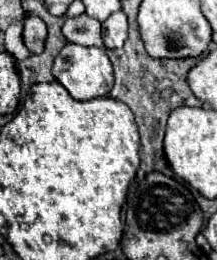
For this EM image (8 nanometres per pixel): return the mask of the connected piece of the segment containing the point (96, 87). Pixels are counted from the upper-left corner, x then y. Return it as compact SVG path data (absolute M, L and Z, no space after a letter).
M67 43L53 63L53 75L55 79L71 93L73 99L87 101L95 97L109 95L109 89L113 87L113 65L101 47L83 47L75 43Z

